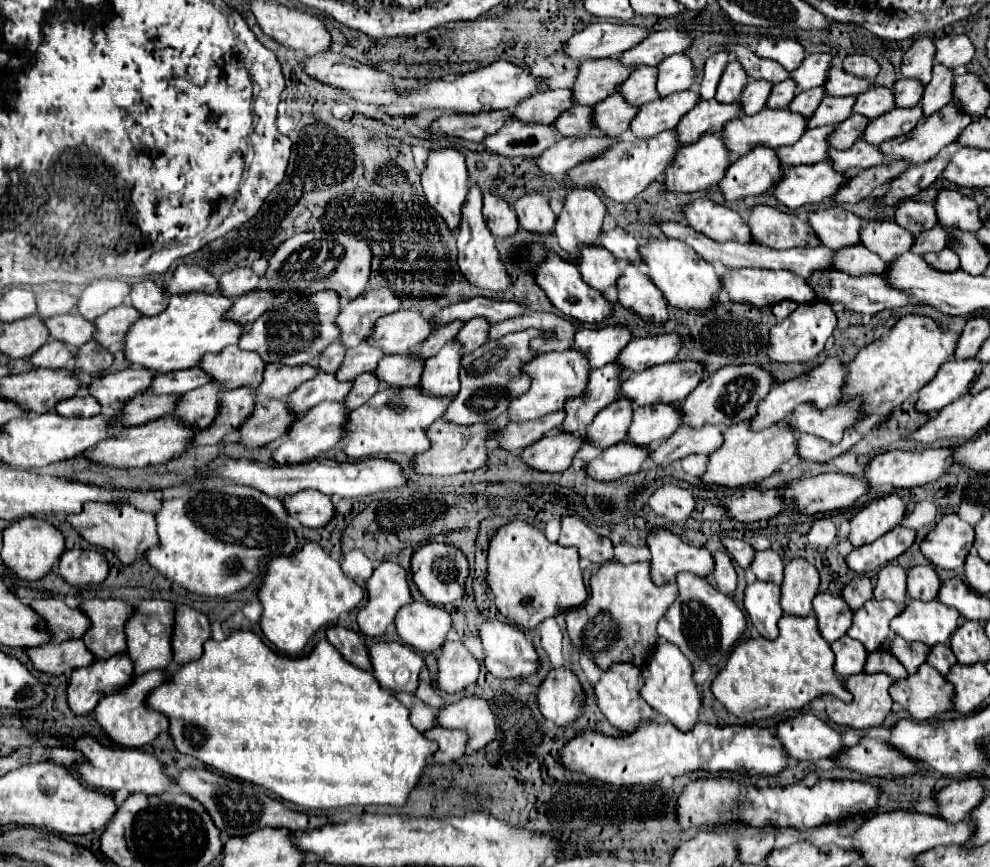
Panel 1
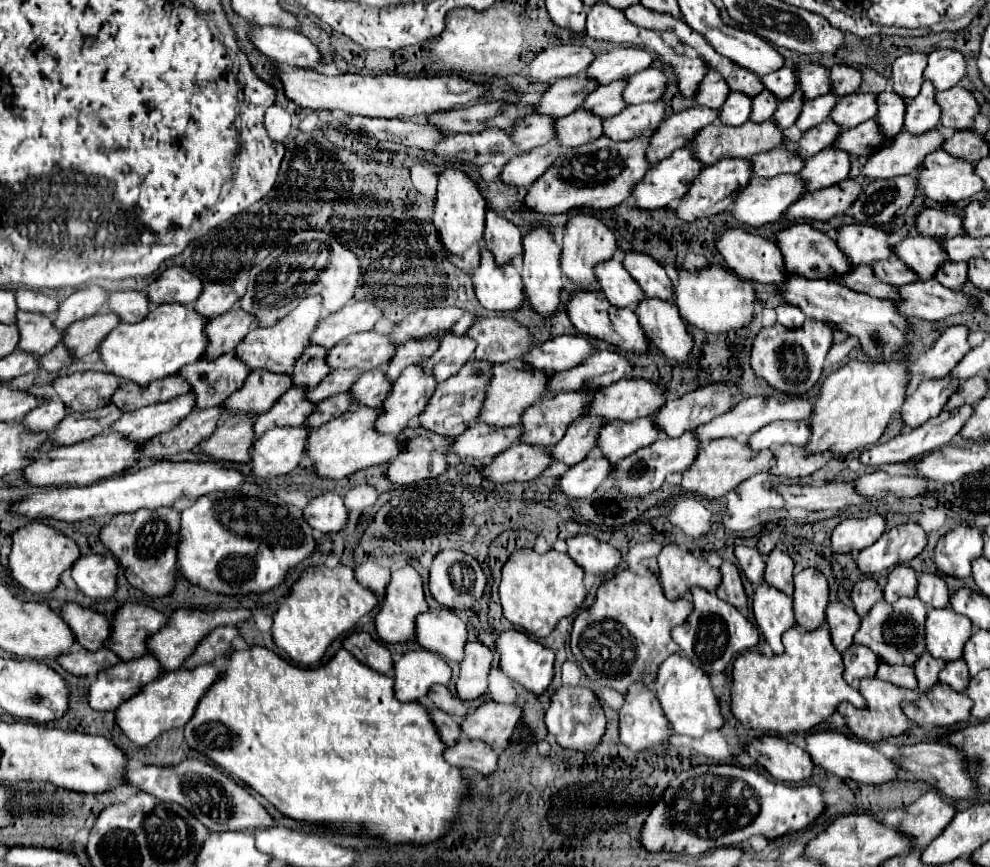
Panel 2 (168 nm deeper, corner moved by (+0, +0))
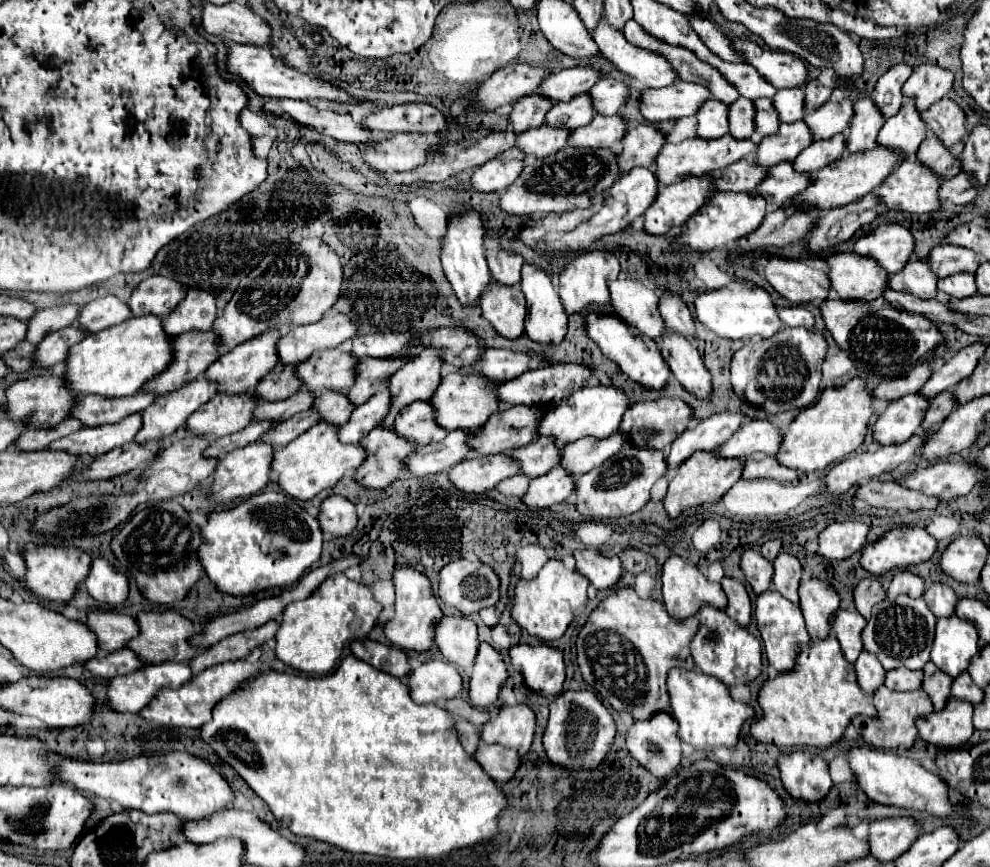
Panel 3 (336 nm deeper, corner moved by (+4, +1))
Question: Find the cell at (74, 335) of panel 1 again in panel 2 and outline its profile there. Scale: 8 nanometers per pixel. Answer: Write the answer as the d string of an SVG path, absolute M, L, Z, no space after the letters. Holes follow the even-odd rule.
M18 312L18 330L20 330L20 348L34 352L38 356L48 354L56 344L62 342L64 330L52 326L52 318L34 312Z

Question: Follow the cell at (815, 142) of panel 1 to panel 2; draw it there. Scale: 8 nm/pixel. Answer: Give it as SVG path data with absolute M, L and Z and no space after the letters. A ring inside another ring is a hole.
M784 146L752 156L752 164L754 164L754 174L762 178L774 178L786 172L800 172L804 168L804 160L796 158L796 154L788 154Z

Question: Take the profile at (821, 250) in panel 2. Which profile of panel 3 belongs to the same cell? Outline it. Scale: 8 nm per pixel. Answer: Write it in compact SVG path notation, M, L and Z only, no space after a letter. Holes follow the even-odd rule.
M858 253L826 255L830 265L832 291L838 299L850 301L874 301L888 289L888 273L878 265L874 257L862 257Z

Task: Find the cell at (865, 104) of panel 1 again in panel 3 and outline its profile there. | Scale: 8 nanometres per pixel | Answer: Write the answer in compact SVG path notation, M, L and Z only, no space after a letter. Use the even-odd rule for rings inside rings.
M840 99L840 101L826 101L816 111L810 111L804 117L804 123L808 125L814 141L834 137L838 133L846 133L850 119L852 119L852 101Z

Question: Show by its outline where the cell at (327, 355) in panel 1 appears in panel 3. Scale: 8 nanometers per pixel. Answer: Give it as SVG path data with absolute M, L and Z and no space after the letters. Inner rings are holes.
M278 363L252 391L254 397L260 397L262 401L280 401L290 395L294 395L300 389L300 381L294 375L292 365Z

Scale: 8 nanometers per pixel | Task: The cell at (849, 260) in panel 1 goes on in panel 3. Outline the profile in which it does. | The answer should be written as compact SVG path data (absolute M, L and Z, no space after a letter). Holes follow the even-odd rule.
M912 259L900 273L890 277L894 291L912 293L920 299L934 299L938 293L938 277L932 273L928 261Z

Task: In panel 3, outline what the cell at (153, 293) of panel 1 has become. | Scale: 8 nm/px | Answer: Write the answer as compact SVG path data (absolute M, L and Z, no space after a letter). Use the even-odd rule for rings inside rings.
M106 295L102 299L90 301L80 309L78 329L84 333L98 333L106 327L126 321L128 317L130 317L128 305L114 295Z

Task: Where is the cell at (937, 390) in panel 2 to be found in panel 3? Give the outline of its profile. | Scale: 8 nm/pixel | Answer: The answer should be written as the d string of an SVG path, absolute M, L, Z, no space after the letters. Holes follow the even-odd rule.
M912 393L896 401L890 401L888 409L878 417L872 427L872 439L878 445L894 445L908 441L920 427L920 421L928 409L928 399Z

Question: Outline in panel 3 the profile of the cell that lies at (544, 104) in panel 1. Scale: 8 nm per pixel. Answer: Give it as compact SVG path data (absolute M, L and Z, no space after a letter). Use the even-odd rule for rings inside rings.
M404 103L384 107L362 119L362 125L370 131L384 133L438 133L446 129L442 113L428 103Z

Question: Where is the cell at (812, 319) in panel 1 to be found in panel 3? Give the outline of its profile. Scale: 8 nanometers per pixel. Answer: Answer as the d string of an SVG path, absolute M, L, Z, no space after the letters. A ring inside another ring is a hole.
M784 327L770 339L752 337L750 343L738 349L738 353L732 357L732 389L736 389L738 397L744 397L756 407L762 407L770 415L806 409L820 393L820 365L824 363L826 351L826 339L804 327Z

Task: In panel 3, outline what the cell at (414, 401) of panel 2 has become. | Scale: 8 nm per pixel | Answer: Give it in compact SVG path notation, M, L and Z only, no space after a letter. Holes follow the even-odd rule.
M382 385L382 389L372 395L364 405L356 407L352 411L352 417L348 419L346 425L338 427L338 437L340 443L358 443L364 435L368 435L390 411L390 393L388 387Z

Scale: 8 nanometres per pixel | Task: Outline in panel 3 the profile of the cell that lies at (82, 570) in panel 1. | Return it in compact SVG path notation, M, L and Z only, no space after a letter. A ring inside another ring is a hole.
M96 557L86 579L86 589L100 603L122 605L128 599L128 577L106 559Z

